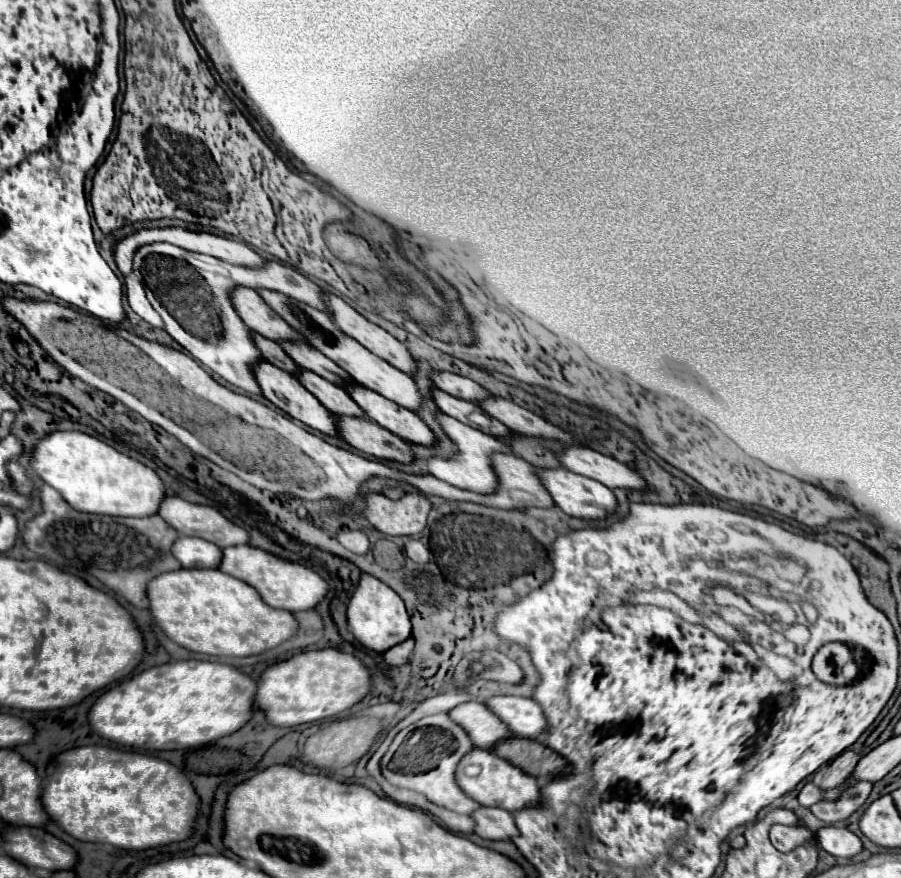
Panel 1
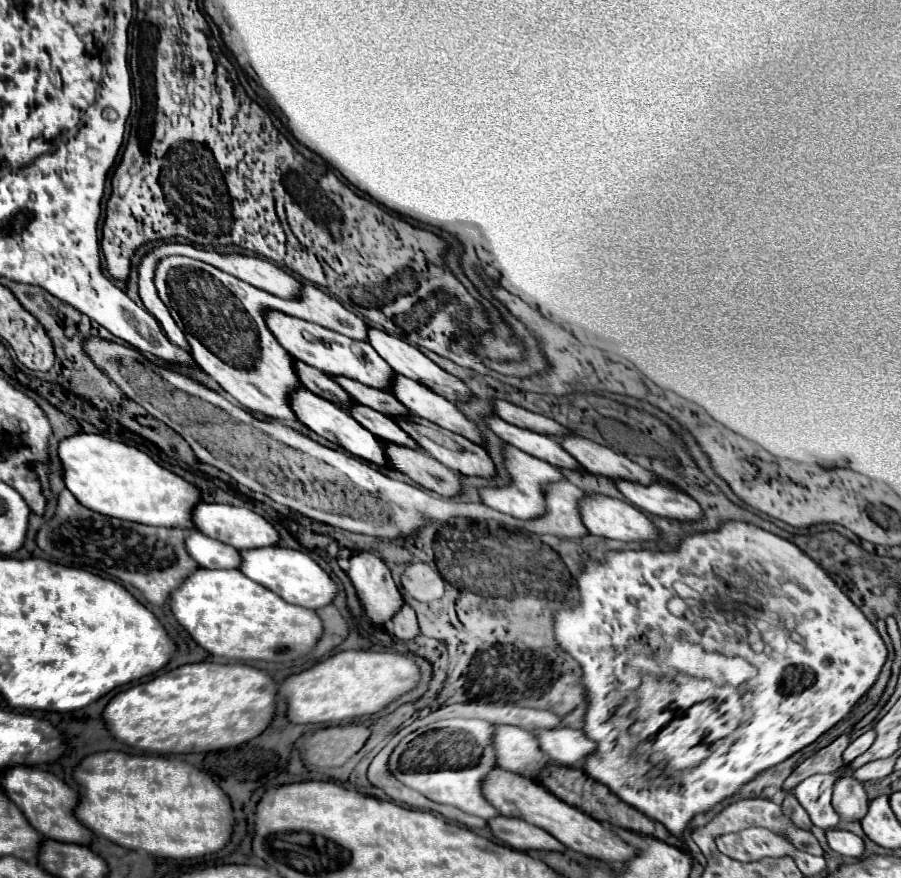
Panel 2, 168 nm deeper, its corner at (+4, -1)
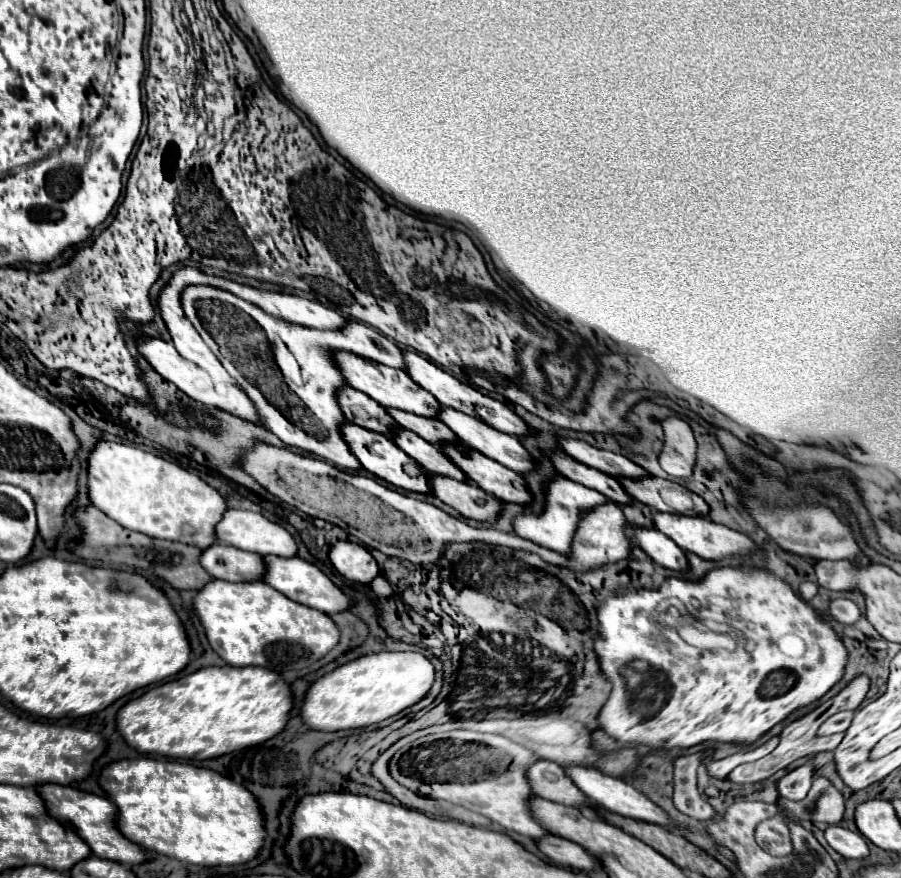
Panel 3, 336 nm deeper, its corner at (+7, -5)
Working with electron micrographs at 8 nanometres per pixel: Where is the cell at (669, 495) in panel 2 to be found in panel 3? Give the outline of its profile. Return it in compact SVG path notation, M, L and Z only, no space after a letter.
M655 512L655 526L659 532L667 534L675 544L679 544L685 552L693 552L703 560L719 560L729 554L761 554L761 548L751 542L749 536L735 532L727 526L715 524L711 518L697 518L697 516L675 516Z

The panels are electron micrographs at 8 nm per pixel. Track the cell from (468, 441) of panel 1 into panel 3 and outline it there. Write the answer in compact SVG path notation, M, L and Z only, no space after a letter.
M557 478L551 484L547 484L547 508L545 508L545 512L517 516L515 518L515 532L525 540L531 540L531 542L535 542L543 548L549 548L553 552L559 552L563 556L569 556L573 534L577 530L577 522L579 522L581 514L585 510L593 510L593 508L603 506L603 504L613 504L613 502L587 486L581 486L581 484L567 480L567 478Z

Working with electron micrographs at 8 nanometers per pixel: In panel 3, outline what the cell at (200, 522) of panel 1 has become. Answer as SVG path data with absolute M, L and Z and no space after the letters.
M227 510L223 520L217 524L219 542L227 542L241 550L251 550L261 556L295 556L297 544L295 538L279 524L267 520L263 514L247 512L247 510Z

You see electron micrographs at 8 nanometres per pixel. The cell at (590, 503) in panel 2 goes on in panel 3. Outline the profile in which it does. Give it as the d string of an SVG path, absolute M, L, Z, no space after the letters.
M629 528L629 538L631 542L637 542L659 566L675 570L675 572L687 572L689 562L685 558L685 552L665 534L659 530L649 530L649 528Z

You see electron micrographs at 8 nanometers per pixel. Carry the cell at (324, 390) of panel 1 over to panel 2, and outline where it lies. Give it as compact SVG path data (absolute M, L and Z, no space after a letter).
M356 404L352 406L352 410L346 410L358 424L362 424L366 430L370 430L374 436L386 440L386 442L394 442L394 444L402 444L402 446L408 446L408 448L416 448L416 442L400 428L396 426L396 422L386 416L386 414L380 414L372 408L366 408L362 404Z

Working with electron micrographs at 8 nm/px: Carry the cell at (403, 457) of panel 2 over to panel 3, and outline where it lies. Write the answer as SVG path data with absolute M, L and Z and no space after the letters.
M429 474L433 484L433 494L455 508L463 518L471 518L477 522L495 522L503 510L503 504L481 490L477 484L459 482L447 476Z

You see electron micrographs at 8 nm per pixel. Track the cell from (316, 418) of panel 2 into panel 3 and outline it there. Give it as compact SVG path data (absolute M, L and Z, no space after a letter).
M349 422L343 426L343 438L349 444L351 452L357 456L357 460L365 466L367 472L375 474L377 478L385 480L387 484L393 484L393 486L409 490L409 492L419 492L419 494L431 494L433 492L427 472L409 454L405 454L389 436L365 430L365 428Z

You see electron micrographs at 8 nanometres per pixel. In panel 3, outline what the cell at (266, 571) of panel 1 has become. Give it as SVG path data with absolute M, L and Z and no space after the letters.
M267 556L265 562L267 562L267 572L263 576L263 582L269 582L275 590L285 594L287 598L291 598L291 600L295 600L299 604L317 608L319 612L325 612L325 614L345 612L345 610L353 608L351 598L347 594L343 594L343 590L335 582L331 582L317 566L301 560L299 556L293 556L293 558Z

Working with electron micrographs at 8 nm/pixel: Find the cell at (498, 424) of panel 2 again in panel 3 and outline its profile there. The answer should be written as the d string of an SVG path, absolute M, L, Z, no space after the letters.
M551 452L549 458L553 460L555 468L569 480L579 482L587 488L593 488L601 494L605 494L607 498L611 498L613 502L617 502L619 506L633 506L633 498L629 498L629 494L625 494L625 490L621 490L621 482L617 482L617 478L603 474L595 468L589 468L581 462L577 462L575 458L567 456L565 452Z

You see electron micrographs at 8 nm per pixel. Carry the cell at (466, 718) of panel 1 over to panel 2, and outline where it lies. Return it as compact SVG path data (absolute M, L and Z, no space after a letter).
M494 724L492 746L496 750L496 762L504 770L530 776L546 766L538 740L524 728Z

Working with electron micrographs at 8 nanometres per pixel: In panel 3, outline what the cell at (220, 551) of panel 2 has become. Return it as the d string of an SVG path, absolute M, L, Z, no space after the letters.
M215 542L203 550L201 566L211 578L227 582L257 582L265 574L265 558L261 554L245 552L223 542Z

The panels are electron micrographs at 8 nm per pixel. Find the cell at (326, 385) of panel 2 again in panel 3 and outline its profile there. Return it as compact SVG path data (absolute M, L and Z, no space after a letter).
M343 388L339 392L339 406L347 416L347 420L367 430L393 436L401 428L397 426L397 422L393 422L393 418L389 418L387 408L383 408L379 402L375 402L367 394L361 394L359 390Z

